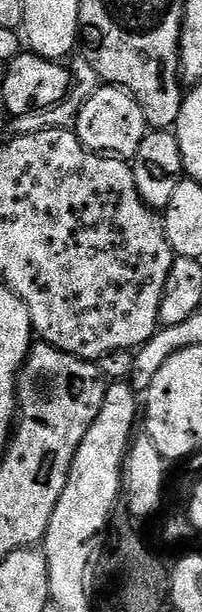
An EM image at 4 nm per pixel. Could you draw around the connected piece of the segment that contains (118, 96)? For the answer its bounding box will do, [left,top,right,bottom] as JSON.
[73,86,149,158]

